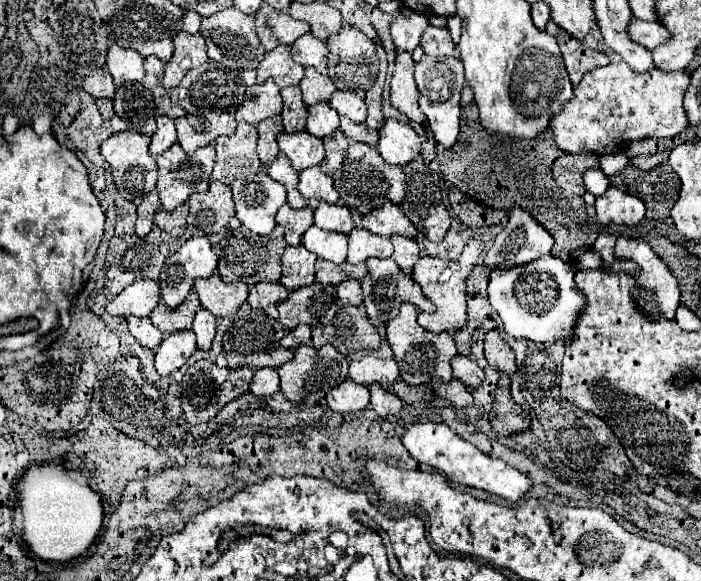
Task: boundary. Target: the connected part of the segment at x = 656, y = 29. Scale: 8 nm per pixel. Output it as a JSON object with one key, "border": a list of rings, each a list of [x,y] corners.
{"border":[[[634,20],[630,26],[630,38],[634,42],[640,42],[648,50],[654,50],[656,46],[662,46],[662,42],[668,42],[670,34],[668,34],[668,28],[662,26],[660,22]]]}

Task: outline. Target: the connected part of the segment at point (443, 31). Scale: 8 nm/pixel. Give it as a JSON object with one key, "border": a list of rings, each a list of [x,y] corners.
{"border":[[[428,24],[428,28],[424,30],[420,46],[424,48],[426,56],[448,56],[454,52],[448,28],[436,28],[432,24]]]}

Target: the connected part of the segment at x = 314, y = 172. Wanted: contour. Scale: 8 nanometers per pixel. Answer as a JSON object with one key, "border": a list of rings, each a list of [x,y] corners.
{"border":[[[318,166],[300,172],[298,190],[306,200],[324,200],[328,204],[336,204],[338,200],[338,192],[332,184],[332,178],[328,178]]]}

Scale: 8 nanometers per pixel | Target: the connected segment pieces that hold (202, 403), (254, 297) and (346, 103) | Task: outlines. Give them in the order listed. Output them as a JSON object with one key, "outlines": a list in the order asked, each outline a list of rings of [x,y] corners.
{"outlines":[[[[208,360],[192,362],[188,366],[188,372],[184,374],[184,380],[182,380],[182,398],[180,398],[184,414],[186,414],[186,420],[190,424],[208,422],[228,402],[232,402],[234,398],[238,398],[238,396],[242,396],[242,394],[248,392],[252,376],[254,376],[254,372],[248,366],[244,366],[240,370],[232,370],[232,368],[218,368],[214,362],[208,362]]],[[[260,282],[260,284],[256,284],[256,286],[250,290],[248,304],[250,304],[254,310],[260,310],[260,308],[266,308],[266,306],[270,306],[270,304],[284,302],[286,298],[288,298],[288,290],[286,290],[282,284]]],[[[338,90],[330,100],[328,100],[330,108],[338,110],[340,116],[350,118],[352,122],[364,122],[366,120],[366,104],[364,100],[348,90]]]]}

